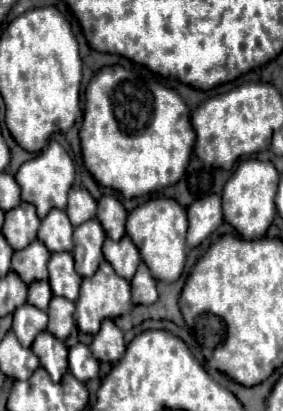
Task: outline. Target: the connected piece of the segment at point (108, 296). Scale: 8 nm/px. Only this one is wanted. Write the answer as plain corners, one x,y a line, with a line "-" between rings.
102,262
92,278
86,278
76,302
80,332
96,334
104,318
118,318
132,310
130,282
120,278
108,262

